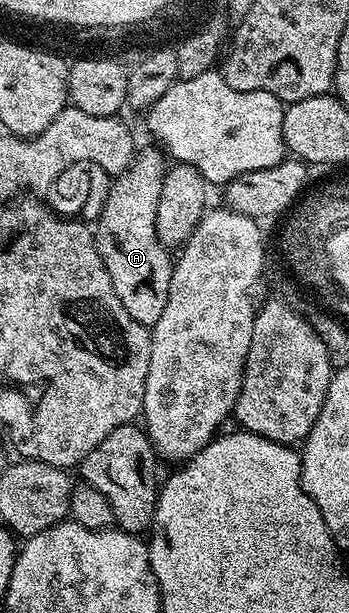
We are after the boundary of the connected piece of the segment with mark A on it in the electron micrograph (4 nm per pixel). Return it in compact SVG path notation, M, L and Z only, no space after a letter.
M156 146L153 147L138 150L132 156L129 171L110 182L103 213L95 220L97 252L103 257L111 285L115 285L115 297L123 301L123 309L127 309L135 321L150 329L157 324L159 317L163 317L175 262L170 248L161 243L156 232L156 213L167 159Z

